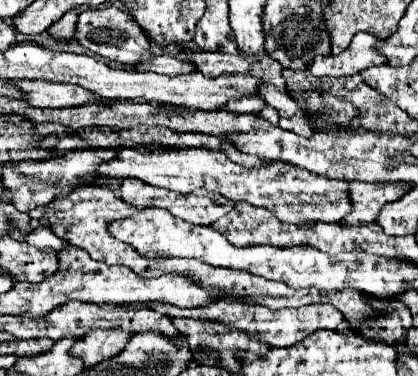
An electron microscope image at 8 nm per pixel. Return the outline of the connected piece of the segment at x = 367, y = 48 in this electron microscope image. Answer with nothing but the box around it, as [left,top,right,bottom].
[310,33,386,77]

